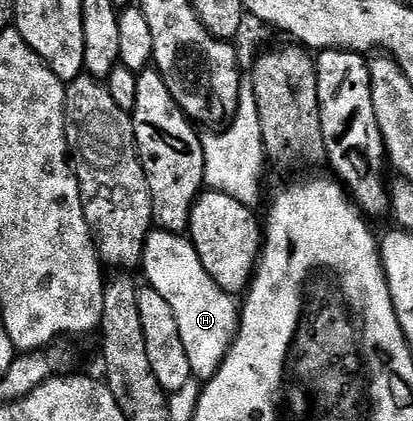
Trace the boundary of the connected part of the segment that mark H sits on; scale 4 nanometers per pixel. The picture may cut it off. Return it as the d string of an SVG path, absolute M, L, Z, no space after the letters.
M154 229L145 241L145 250L141 253L140 269L145 270L144 281L175 312L175 324L179 328L181 352L189 364L190 375L194 379L208 380L219 372L221 361L227 356L229 347L237 337L239 306L234 295L221 290L203 268L199 252L188 237L170 234L167 230Z

